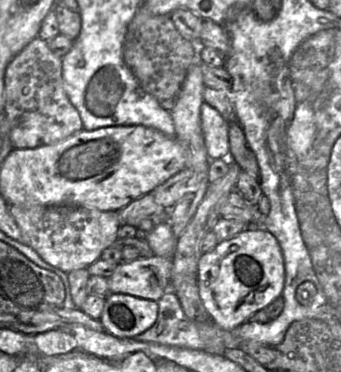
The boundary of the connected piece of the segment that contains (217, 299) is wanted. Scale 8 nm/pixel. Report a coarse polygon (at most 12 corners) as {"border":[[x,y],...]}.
{"border":[[244,230],[202,254],[199,296],[225,331],[282,296],[282,250]]}

